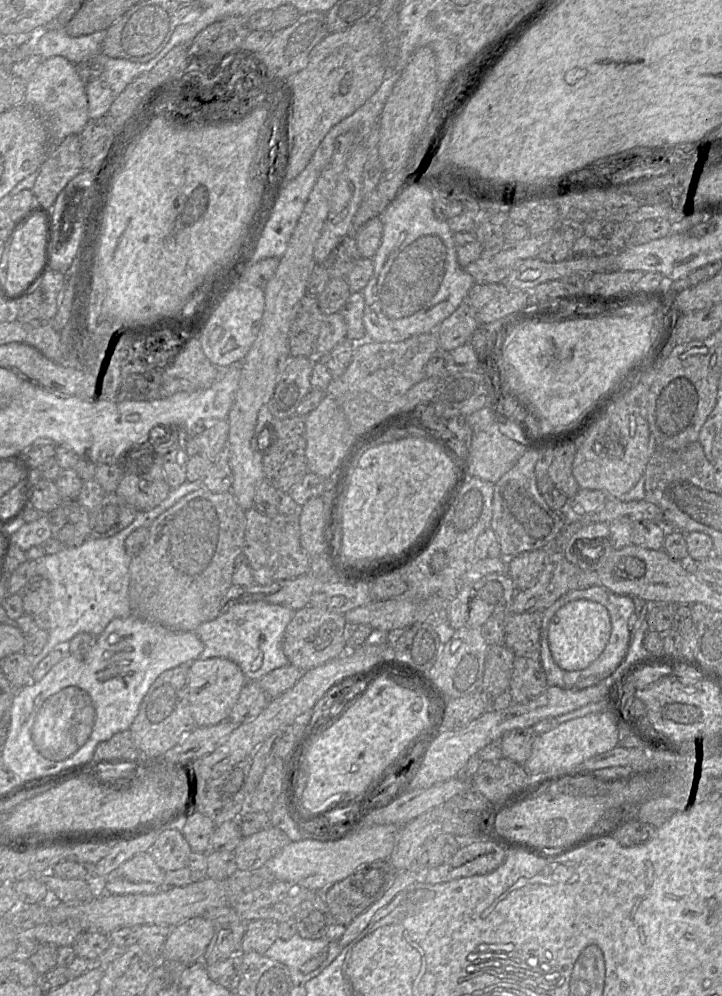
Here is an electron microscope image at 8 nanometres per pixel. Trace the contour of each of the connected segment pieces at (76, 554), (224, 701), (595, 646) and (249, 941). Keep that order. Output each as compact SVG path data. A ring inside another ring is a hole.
M185 481L172 489L157 507L140 511L135 520L114 536L90 537L78 547L65 547L55 554L45 554L37 561L36 574L51 583L51 603L46 610L49 640L44 649L32 659L33 668L56 648L65 648L78 633L99 636L114 618L133 615L129 604L129 566L132 557L127 554L125 540L141 527L149 528L153 521L185 495L202 487L201 481Z
M198 658L191 662L188 668L189 702L197 727L207 727L227 720L247 682L241 668L229 659Z
M586 599L571 601L554 614L549 623L548 644L553 660L562 670L583 670L603 652L610 633L610 615L605 606Z
M252 920L246 924L241 952L265 954L278 938L278 923L272 920Z

